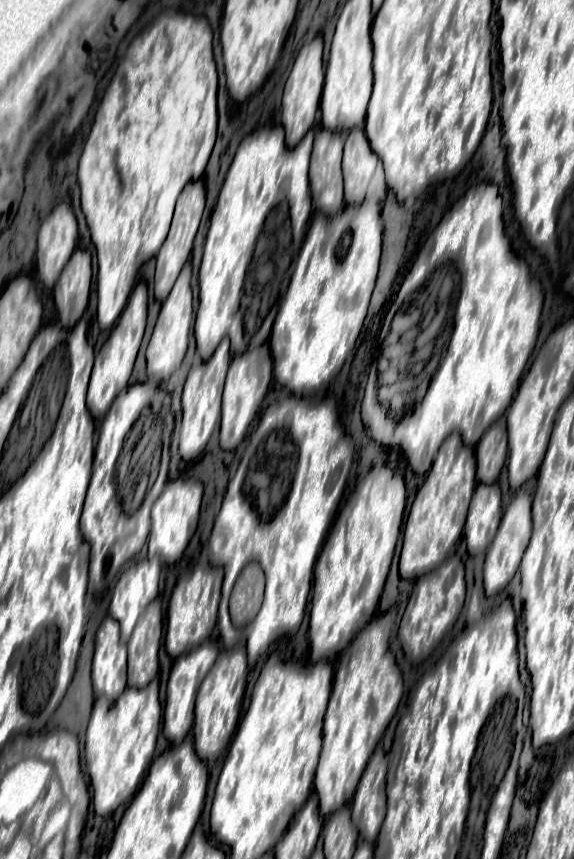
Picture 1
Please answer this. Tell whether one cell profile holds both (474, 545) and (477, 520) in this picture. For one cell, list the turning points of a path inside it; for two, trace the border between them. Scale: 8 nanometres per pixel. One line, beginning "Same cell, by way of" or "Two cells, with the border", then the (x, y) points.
Same cell, by way of (475, 533)

